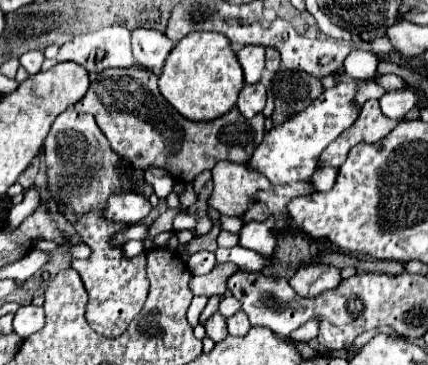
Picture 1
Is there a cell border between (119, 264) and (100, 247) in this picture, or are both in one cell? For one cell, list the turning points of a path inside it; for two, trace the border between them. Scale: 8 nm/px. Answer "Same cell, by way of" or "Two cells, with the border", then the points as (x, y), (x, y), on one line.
Same cell, by way of (104, 264)

